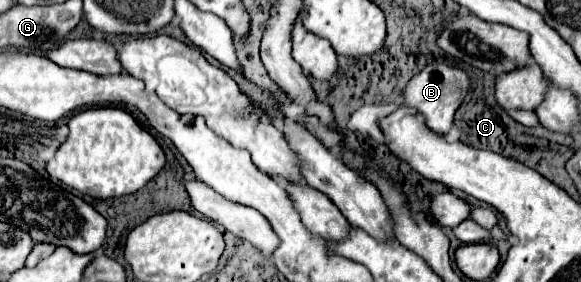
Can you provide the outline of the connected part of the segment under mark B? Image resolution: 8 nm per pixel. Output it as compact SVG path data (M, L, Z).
M432 64L432 66L426 66L420 74L416 74L408 82L408 86L402 92L402 106L418 110L424 116L426 126L432 132L444 136L452 128L454 112L462 104L466 92L468 92L468 74L466 72L462 72L460 68L446 66L446 64Z

